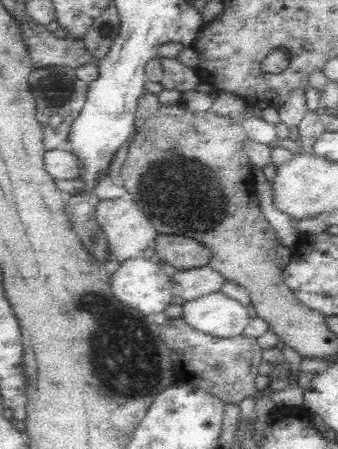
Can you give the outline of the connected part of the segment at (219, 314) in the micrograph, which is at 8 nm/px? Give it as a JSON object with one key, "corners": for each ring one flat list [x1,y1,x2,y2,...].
{"corners":[[220,290,185,300,181,318,191,328,216,337,240,335,250,319,246,306]]}

